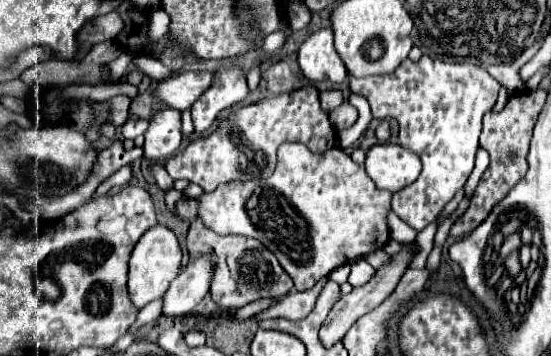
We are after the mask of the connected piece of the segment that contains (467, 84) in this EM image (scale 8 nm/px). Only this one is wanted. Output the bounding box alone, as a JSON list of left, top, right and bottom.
[349,55,499,231]

